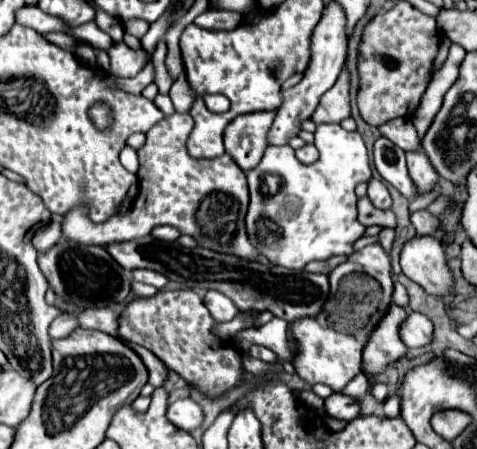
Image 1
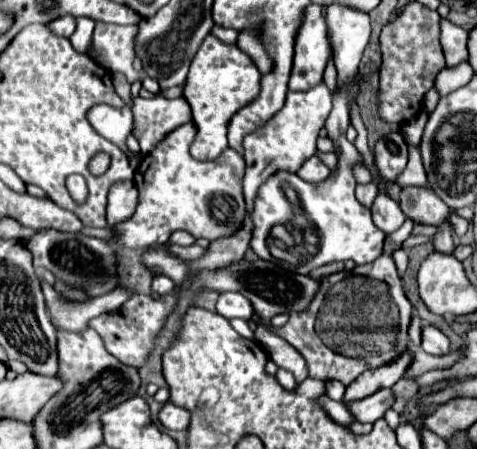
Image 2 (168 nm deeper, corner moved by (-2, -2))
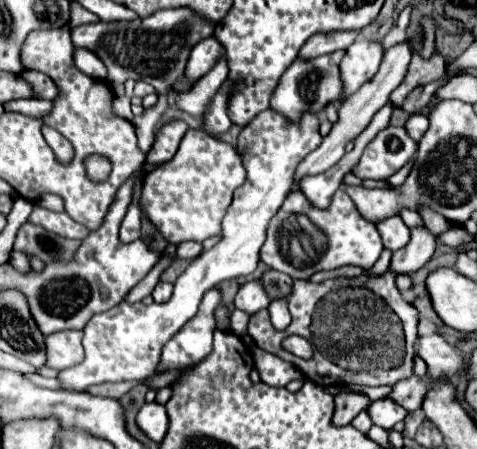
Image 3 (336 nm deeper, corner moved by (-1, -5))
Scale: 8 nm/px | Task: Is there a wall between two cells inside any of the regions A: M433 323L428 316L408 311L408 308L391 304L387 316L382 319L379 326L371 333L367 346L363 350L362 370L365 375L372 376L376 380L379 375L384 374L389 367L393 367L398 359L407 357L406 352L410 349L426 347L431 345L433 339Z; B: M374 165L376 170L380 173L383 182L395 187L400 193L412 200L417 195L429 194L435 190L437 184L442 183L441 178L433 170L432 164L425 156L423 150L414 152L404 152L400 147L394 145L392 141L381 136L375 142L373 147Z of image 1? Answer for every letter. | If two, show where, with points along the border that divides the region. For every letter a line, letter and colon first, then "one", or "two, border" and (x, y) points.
A: two, border (409, 311), (399, 327), (399, 334), (403, 342), (410, 348)
B: two, border (405, 152), (407, 175), (413, 183), (417, 194)

